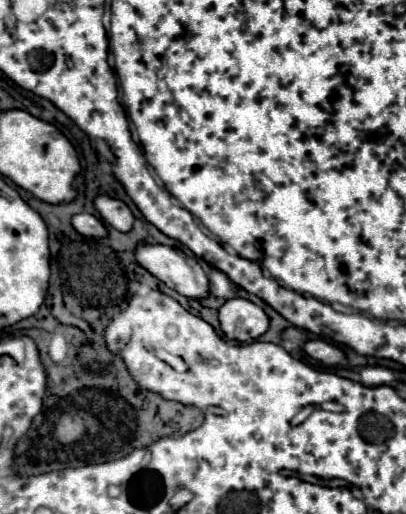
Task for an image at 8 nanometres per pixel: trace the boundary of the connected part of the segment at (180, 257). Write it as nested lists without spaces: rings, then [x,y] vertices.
[[[140,244],[134,250],[136,262],[152,276],[188,298],[204,298],[208,294],[208,276],[200,264],[178,248],[164,244]]]

